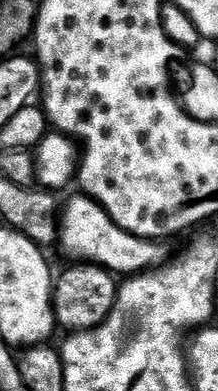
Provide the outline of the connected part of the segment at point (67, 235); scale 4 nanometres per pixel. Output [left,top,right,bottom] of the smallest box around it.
[59,195,165,275]

